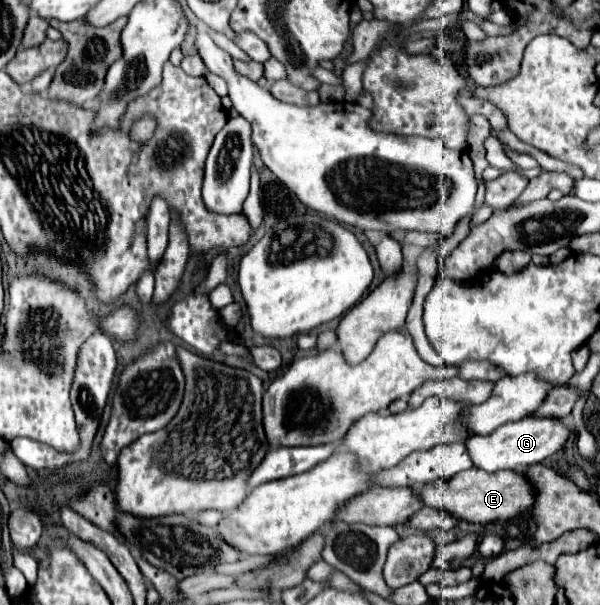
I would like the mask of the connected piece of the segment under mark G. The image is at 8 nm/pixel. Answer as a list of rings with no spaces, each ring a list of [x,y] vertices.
[[[522,418],[494,430],[490,436],[470,436],[464,444],[472,458],[472,464],[484,472],[514,470],[524,472],[528,466],[544,462],[548,456],[556,454],[568,440],[568,428],[554,418]]]

